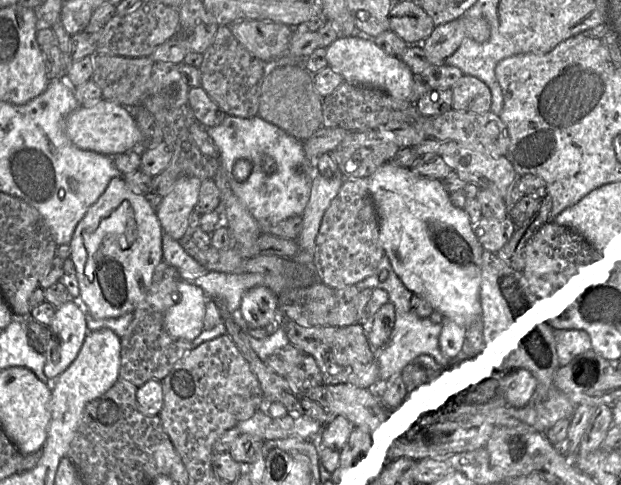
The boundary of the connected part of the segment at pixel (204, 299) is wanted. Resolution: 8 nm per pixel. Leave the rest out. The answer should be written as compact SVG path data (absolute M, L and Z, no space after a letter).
M182 280L178 291L179 300L167 311L164 327L172 337L193 341L204 330L206 305L212 299L193 282Z

